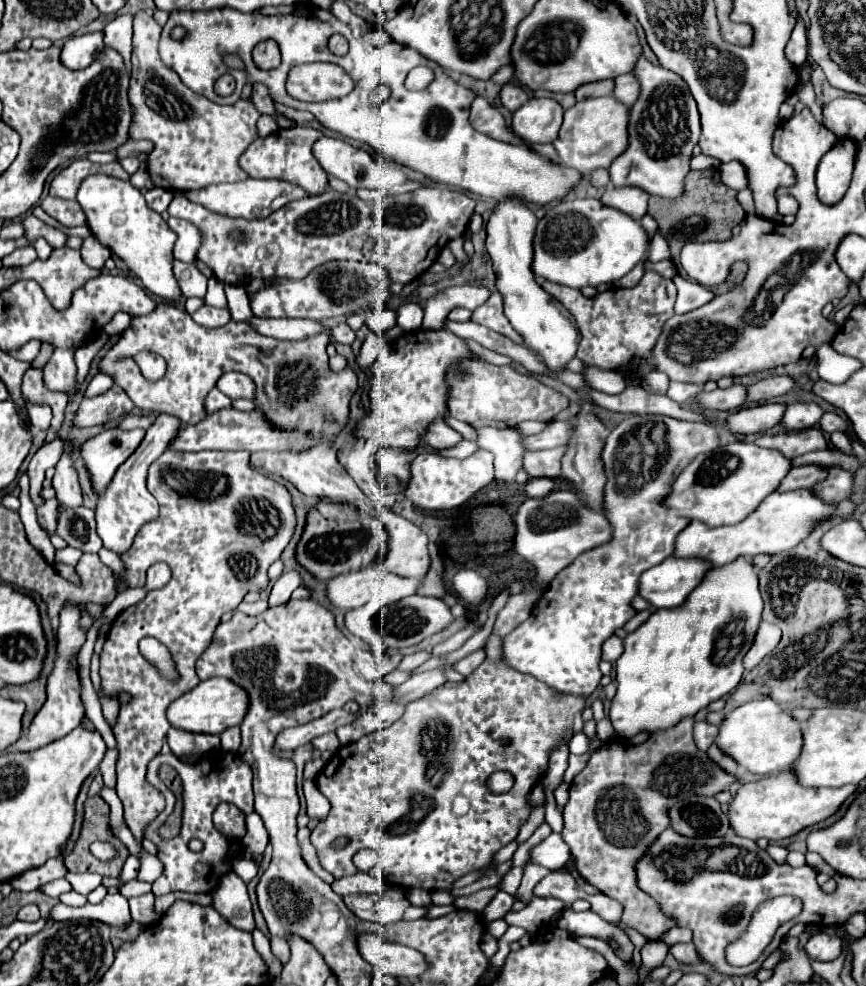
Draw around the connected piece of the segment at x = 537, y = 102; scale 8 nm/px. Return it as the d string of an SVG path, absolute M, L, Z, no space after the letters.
M529 99L513 113L513 131L529 143L553 143L563 123L563 107L555 99Z

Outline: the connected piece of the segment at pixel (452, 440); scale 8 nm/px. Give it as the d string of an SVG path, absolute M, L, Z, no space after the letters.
M435 421L429 427L429 433L425 433L425 443L435 447L435 449L447 449L453 447L461 441L461 433L457 433L455 429L451 429L445 421Z

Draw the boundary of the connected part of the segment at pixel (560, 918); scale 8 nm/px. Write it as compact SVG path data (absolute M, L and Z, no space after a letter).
M563 909L557 917L555 917L557 927L565 929L571 935L585 935L585 937L597 937L603 939L605 943L609 943L613 947L613 951L617 953L617 957L631 959L633 955L633 943L629 941L629 937L615 927L613 923L601 919L597 913L593 911L583 911L577 913L573 909Z

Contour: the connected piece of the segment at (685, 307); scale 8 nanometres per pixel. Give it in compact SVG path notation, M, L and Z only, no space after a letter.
M677 275L673 279L673 283L677 285L677 303L675 303L675 313L687 313L687 311L693 311L701 305L705 305L707 301L713 299L713 293L697 293L697 283L695 281L689 281L689 279L683 279L681 275Z

